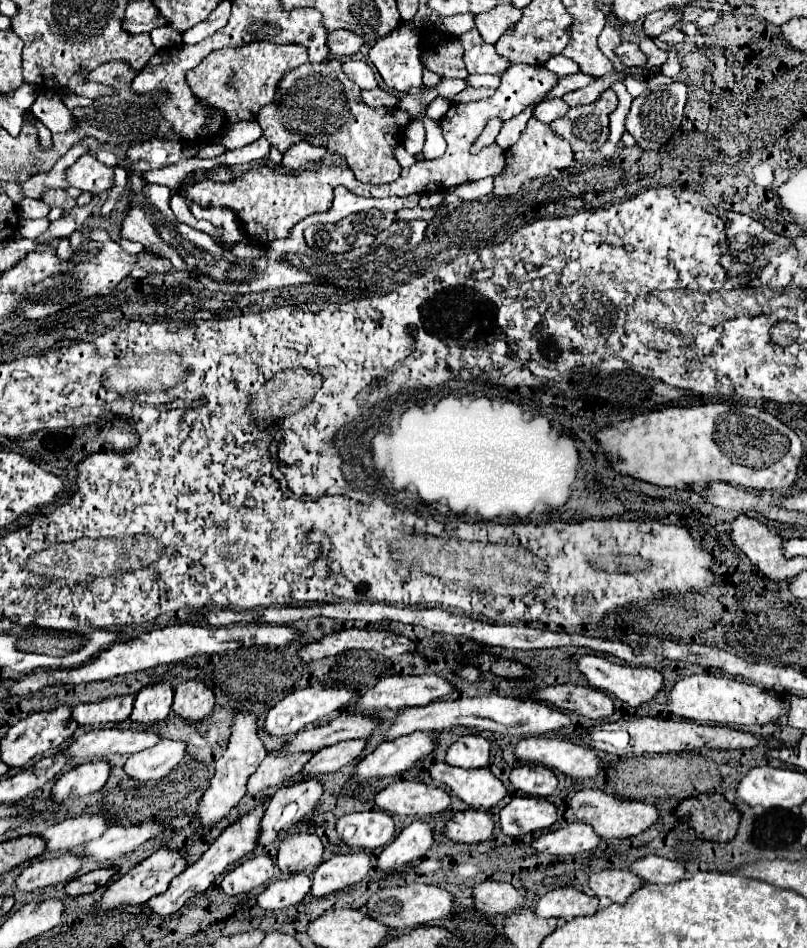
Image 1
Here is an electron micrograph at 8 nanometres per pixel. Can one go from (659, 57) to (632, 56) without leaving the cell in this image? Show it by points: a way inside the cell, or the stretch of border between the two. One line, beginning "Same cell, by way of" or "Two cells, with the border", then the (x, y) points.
Two cells, with the border (639, 43), (641, 50), (646, 54), (648, 60), (646, 70)

